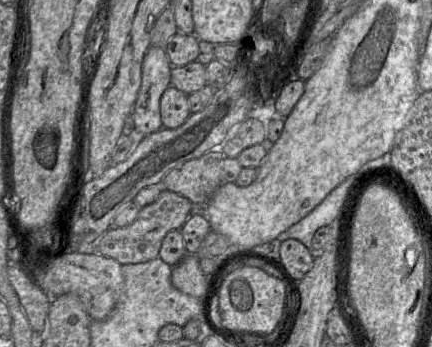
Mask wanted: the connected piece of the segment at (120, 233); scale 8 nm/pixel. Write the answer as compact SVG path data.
M163 190L157 200L142 207L136 219L128 226L111 226L95 244L95 251L118 261L120 264L135 264L159 257L165 236L172 230L181 230L191 215L192 202L181 194Z

